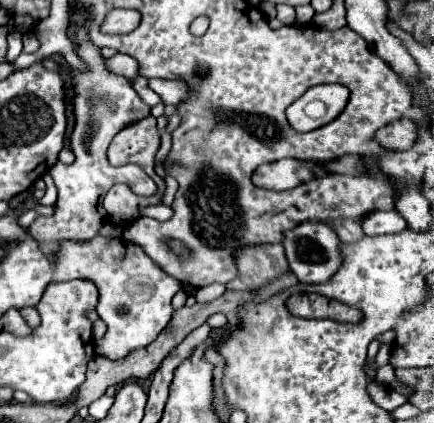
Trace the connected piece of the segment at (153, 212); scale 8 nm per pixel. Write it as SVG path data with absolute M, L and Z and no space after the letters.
M160 204L160 206L148 206L140 214L142 216L152 216L156 220L170 220L172 218L172 208L164 206L164 204Z

